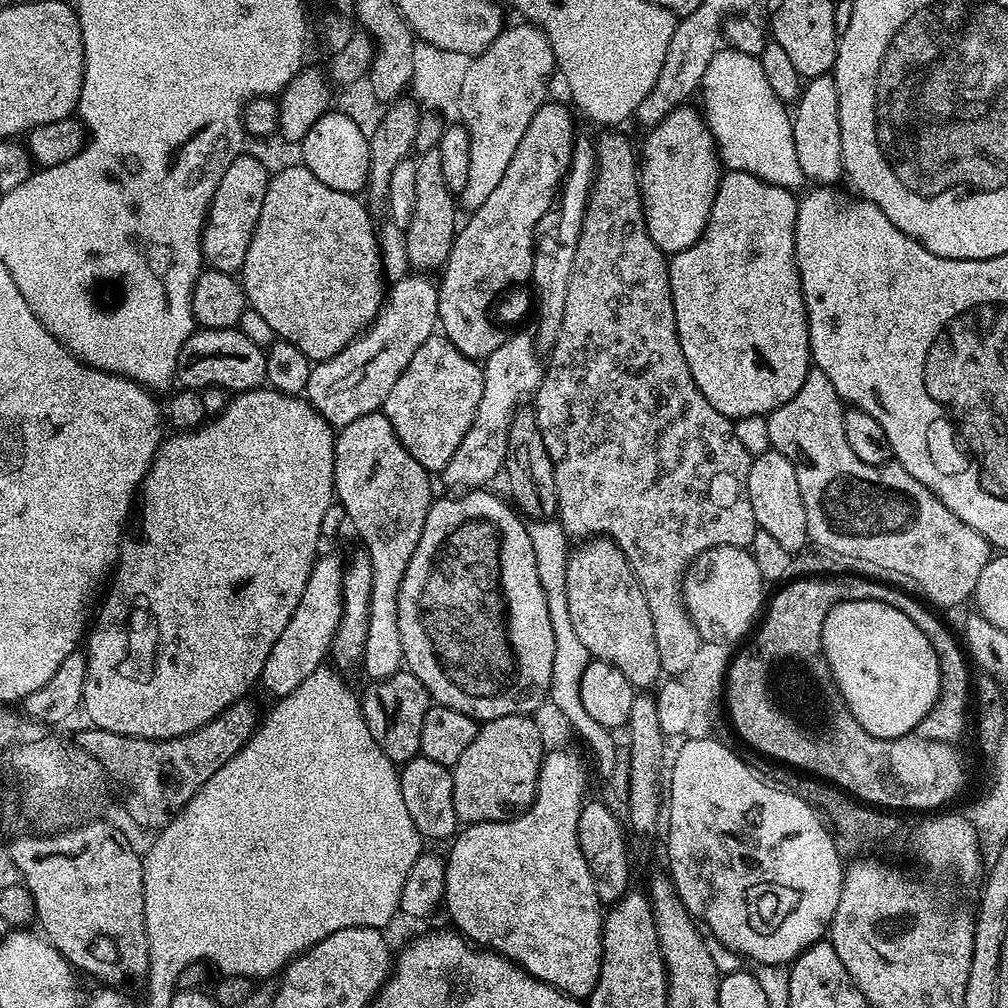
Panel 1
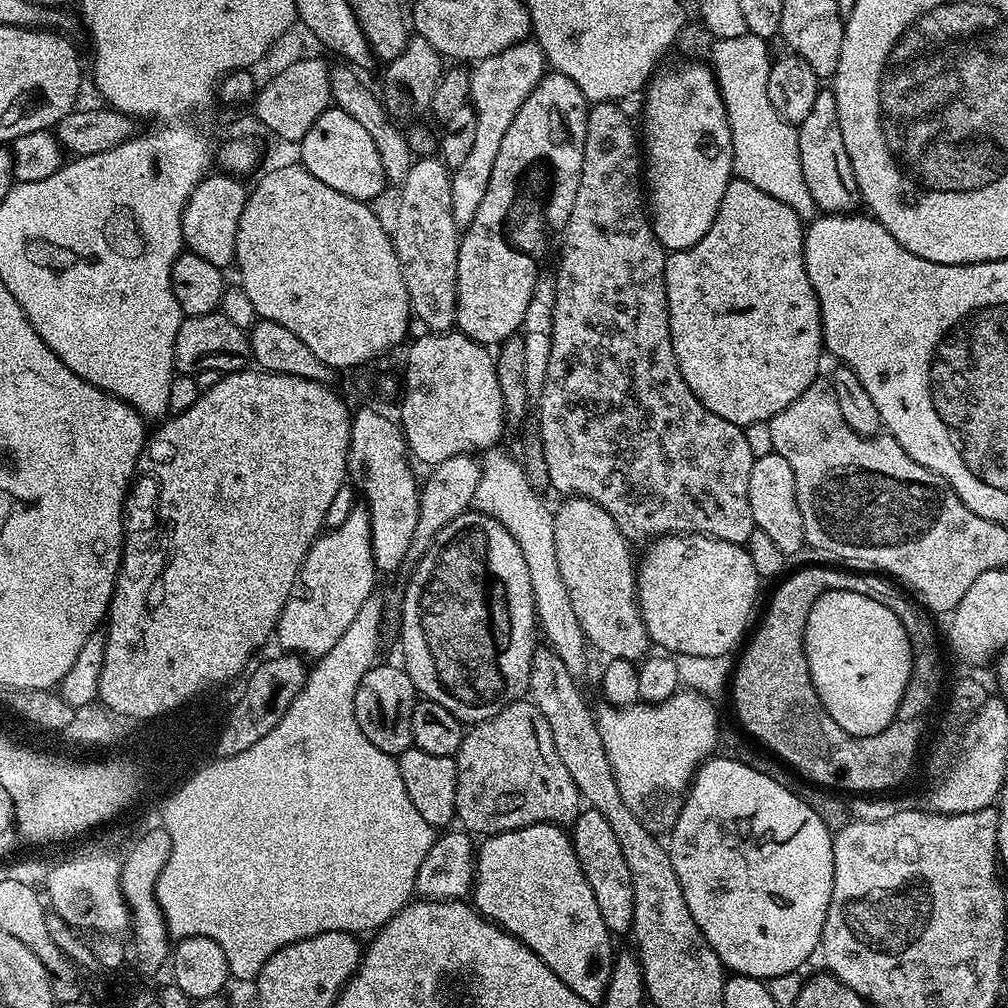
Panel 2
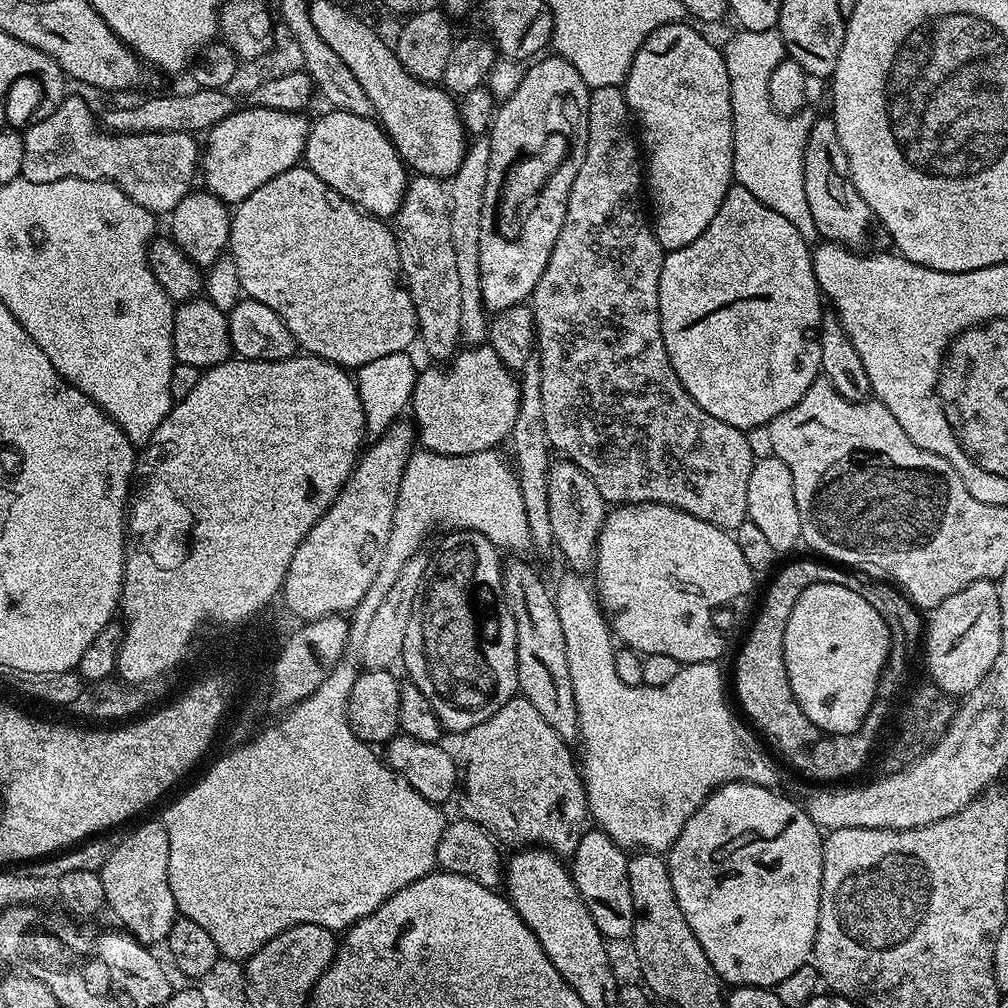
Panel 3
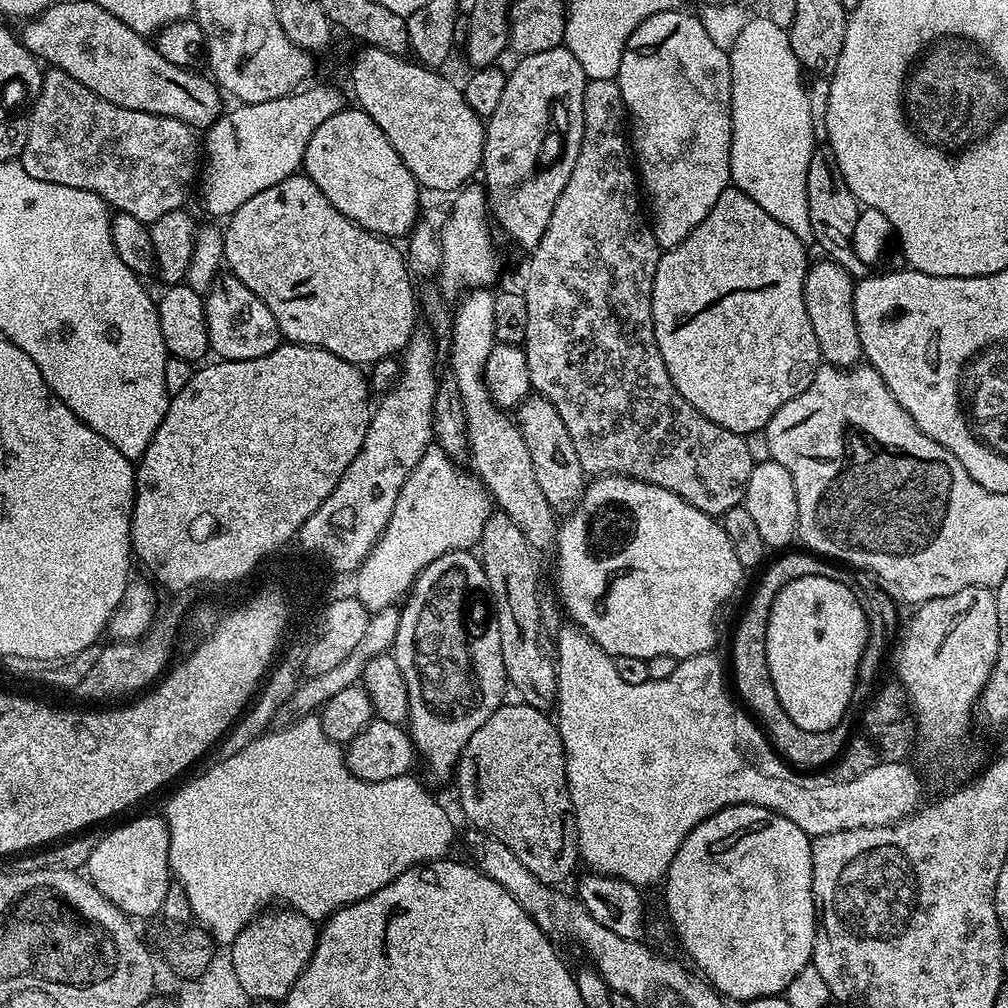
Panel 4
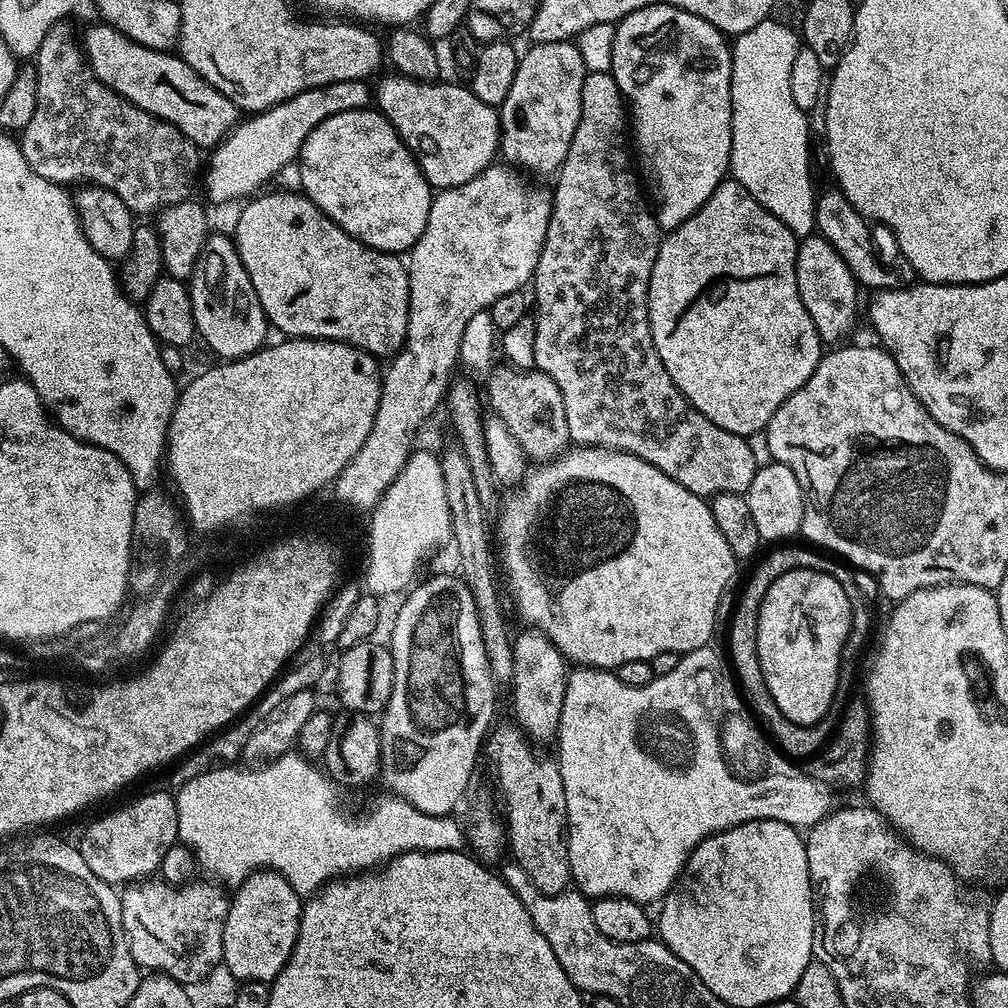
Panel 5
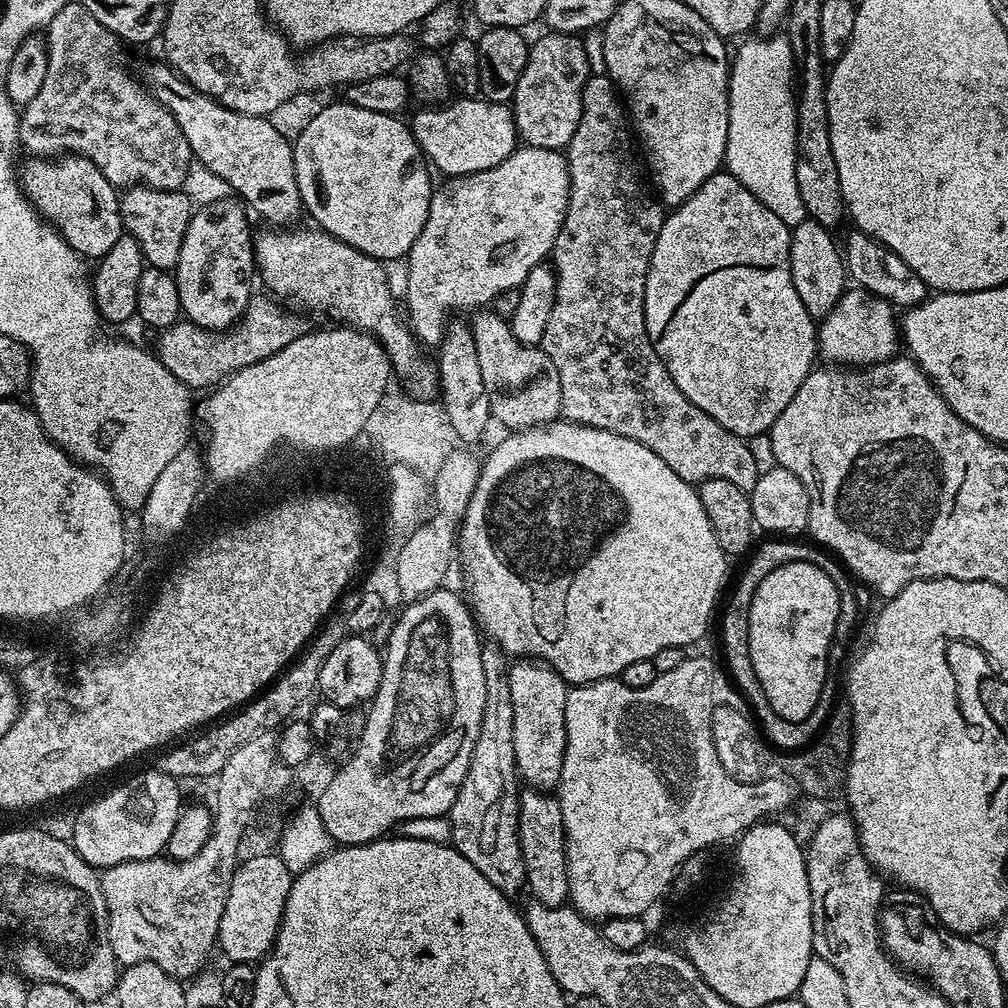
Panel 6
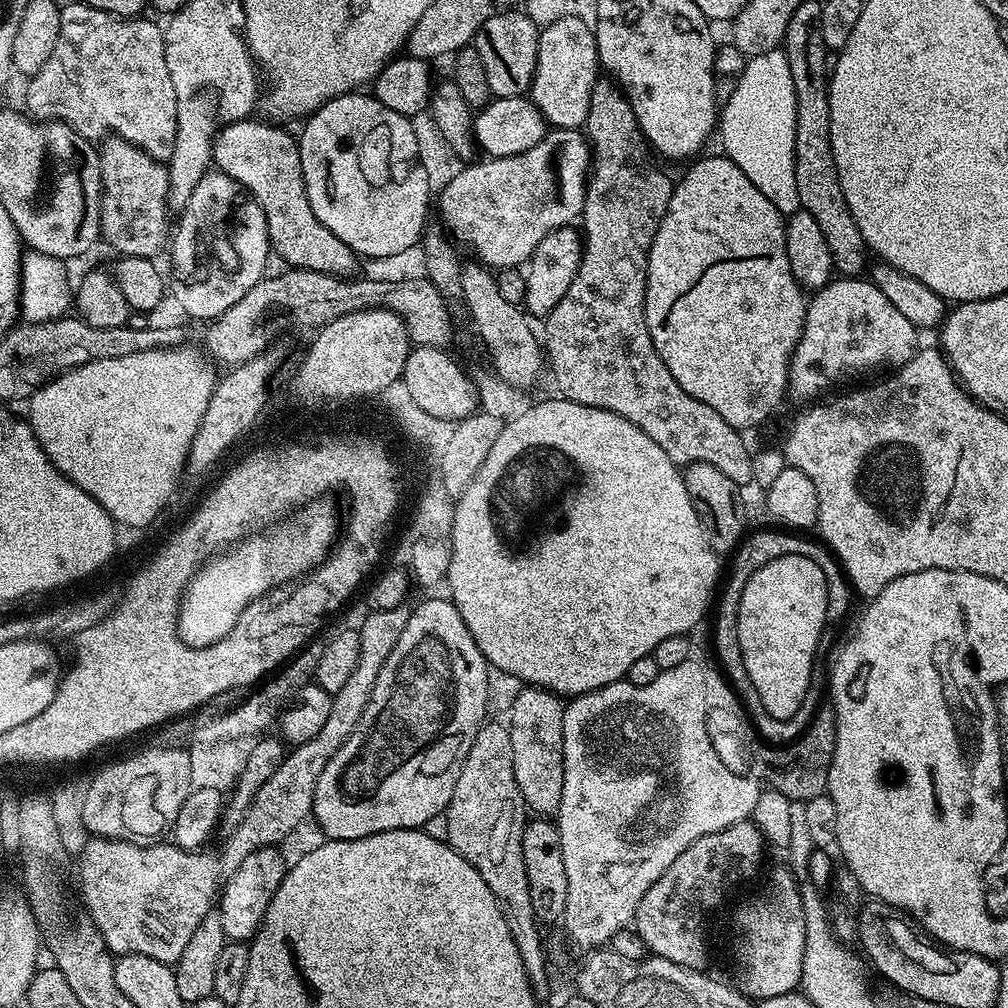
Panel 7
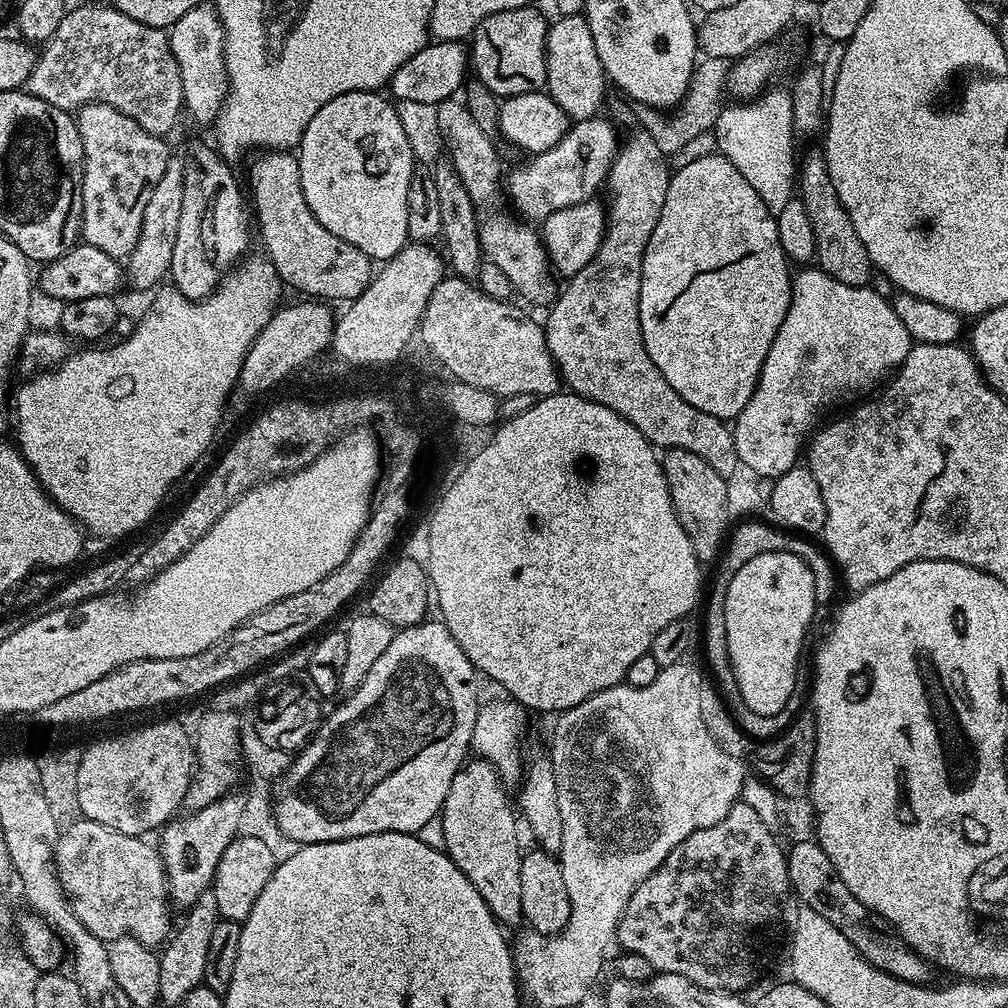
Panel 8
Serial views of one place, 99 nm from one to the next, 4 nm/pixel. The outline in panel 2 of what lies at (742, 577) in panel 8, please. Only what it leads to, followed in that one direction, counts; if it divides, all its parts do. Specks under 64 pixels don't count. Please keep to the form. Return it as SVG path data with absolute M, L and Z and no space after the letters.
M831 592L824 596L816 608L812 608L812 620L808 620L808 660L812 660L812 676L816 679L816 688L820 688L820 696L824 696L824 704L828 704L828 712L854 734L878 734L886 730L892 721L892 708L896 708L896 700L900 700L900 688L904 688L904 679L908 676L908 640L904 640L904 632L900 632L900 624L896 624L896 616L888 612L888 608L880 608L880 604L872 604L872 600L864 600L864 596L852 596L849 592Z

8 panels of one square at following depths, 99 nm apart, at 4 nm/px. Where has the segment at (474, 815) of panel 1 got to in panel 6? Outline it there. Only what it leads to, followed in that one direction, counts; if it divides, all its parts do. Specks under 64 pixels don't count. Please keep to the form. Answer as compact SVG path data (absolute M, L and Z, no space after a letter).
M525 787L520 793L520 849L531 899L542 906L563 908L568 899L568 859L564 848L562 806L555 795Z

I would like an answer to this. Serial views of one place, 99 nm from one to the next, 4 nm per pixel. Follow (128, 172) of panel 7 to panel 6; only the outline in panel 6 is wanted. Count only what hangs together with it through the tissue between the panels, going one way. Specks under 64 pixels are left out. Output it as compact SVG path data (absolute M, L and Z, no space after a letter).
M133 186L120 196L120 213L124 219L125 233L140 244L145 261L153 268L175 269L194 213L194 203L190 197L183 190L160 192L157 188Z

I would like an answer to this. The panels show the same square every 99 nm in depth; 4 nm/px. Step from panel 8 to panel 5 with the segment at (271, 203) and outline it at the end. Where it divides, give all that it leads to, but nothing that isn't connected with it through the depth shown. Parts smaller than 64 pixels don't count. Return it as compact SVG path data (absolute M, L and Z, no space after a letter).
M95 22L82 32L82 51L92 72L110 90L114 90L120 96L124 96L134 106L170 122L186 138L195 144L197 149L212 150L223 138L236 127L242 113L236 107L236 101L231 96L222 94L206 78L202 78L194 69L181 60L179 55L172 52L159 52L150 50L141 44L135 44L130 37L118 30L111 28L109 24Z

